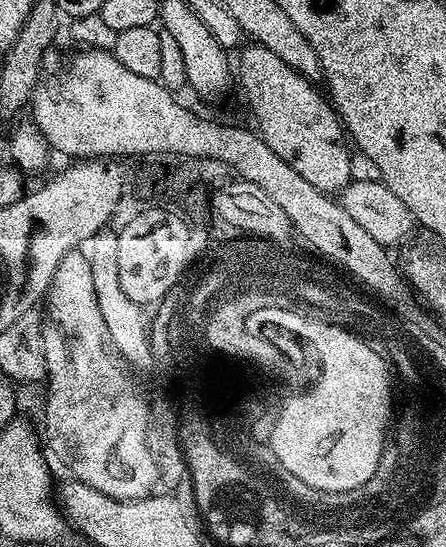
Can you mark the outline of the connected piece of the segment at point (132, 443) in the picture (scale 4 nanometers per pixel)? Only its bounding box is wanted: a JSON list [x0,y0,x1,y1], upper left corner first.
[43,251,158,501]

